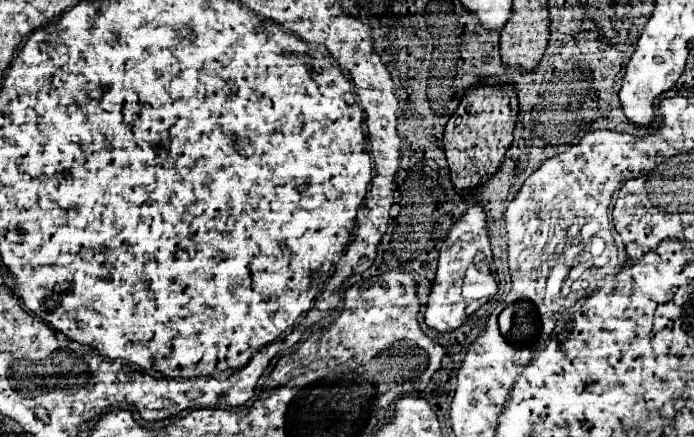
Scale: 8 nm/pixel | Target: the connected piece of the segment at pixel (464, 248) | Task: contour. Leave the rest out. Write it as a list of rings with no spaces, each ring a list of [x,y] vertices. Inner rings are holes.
[[[472,203],[450,227],[448,237],[442,243],[440,257],[438,257],[438,271],[434,279],[432,293],[428,297],[428,307],[424,321],[428,327],[436,331],[452,331],[458,329],[484,301],[482,299],[464,299],[462,295],[462,285],[464,285],[464,275],[466,269],[474,265],[480,271],[490,271],[494,273],[494,259],[492,259],[492,245],[490,245],[490,235],[488,235],[488,221],[482,203]]]

